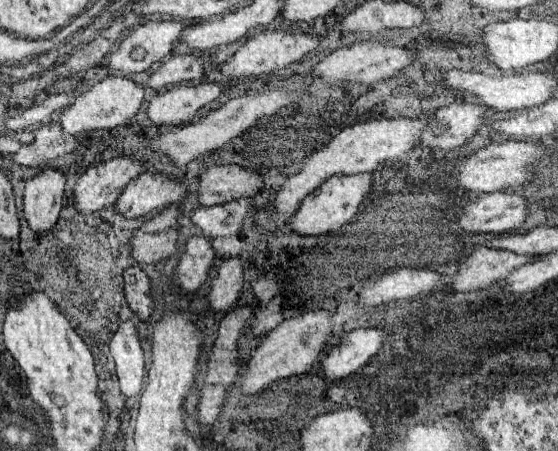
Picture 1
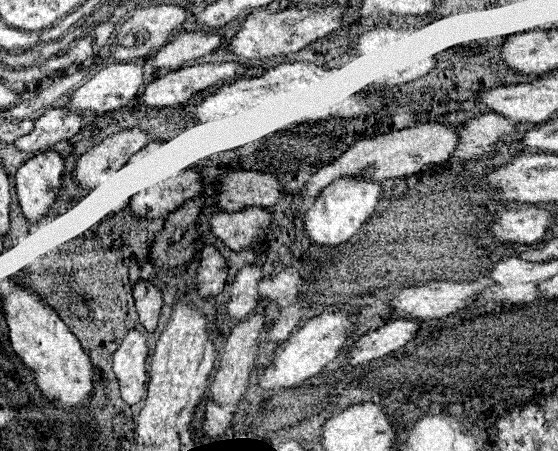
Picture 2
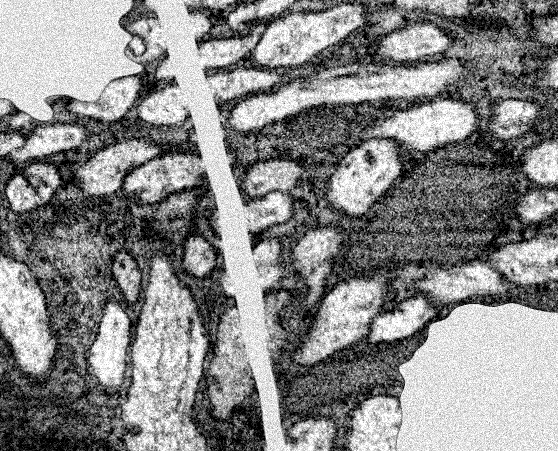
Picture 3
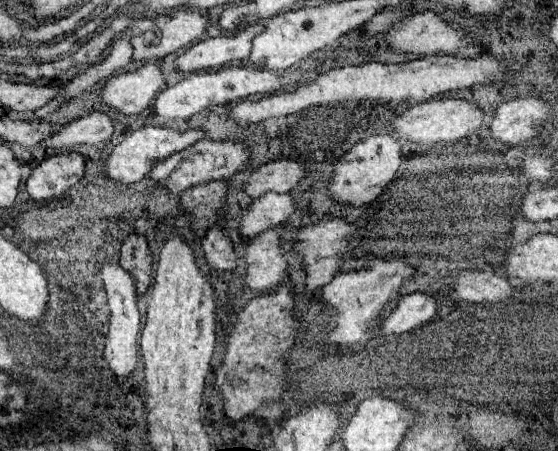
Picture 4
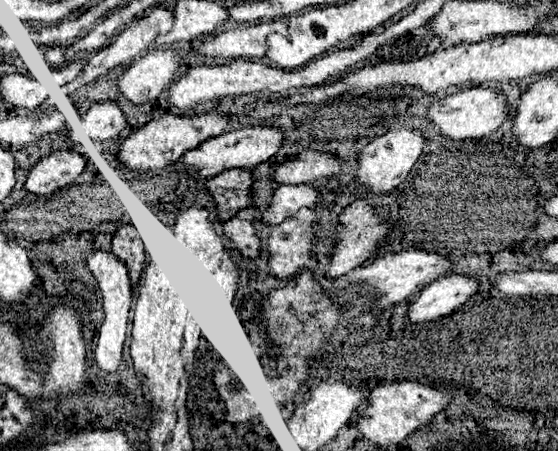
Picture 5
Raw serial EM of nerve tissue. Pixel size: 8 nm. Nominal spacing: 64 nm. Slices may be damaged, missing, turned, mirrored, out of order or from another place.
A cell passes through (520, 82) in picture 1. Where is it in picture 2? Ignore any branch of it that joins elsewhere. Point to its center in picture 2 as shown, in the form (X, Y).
(535, 103)

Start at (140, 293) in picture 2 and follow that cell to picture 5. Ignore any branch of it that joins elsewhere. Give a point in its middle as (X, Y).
(129, 246)

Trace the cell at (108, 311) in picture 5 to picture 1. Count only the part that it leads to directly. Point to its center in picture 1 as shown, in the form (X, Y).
(125, 346)

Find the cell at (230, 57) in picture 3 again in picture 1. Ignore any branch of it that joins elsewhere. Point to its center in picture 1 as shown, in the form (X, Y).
(178, 68)

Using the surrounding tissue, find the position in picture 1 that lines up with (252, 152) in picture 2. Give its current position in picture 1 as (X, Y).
(250, 144)

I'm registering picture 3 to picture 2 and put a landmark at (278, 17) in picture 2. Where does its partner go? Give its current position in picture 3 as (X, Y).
(289, 27)

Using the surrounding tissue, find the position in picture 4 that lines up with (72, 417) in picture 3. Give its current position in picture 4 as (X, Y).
(93, 412)

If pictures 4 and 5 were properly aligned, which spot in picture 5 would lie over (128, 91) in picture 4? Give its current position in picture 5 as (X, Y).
(133, 83)

